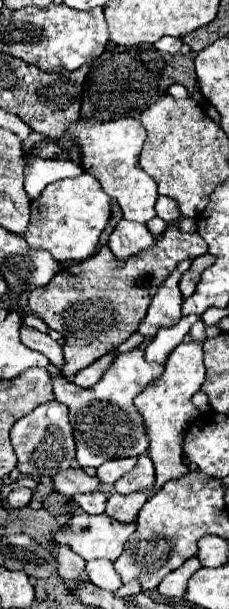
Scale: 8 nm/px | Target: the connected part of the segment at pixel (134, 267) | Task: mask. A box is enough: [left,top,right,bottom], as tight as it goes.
[30,223,208,379]

